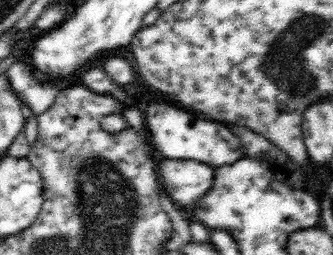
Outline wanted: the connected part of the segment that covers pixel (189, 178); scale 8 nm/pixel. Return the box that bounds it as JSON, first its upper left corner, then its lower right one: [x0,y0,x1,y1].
[156,159,214,206]

